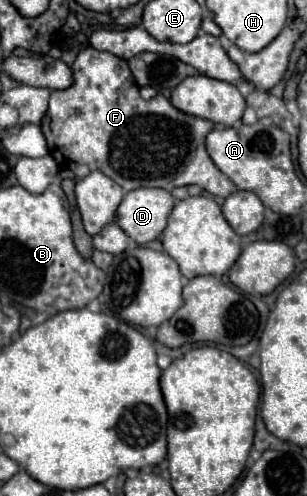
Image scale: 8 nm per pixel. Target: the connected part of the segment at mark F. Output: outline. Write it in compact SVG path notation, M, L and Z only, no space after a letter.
M90 45L78 53L72 71L74 85L66 91L50 93L50 109L40 123L50 155L60 167L72 169L78 179L90 175L92 171L102 171L124 191L138 187L160 187L172 191L182 185L198 185L214 197L228 197L236 191L236 185L212 163L206 151L206 135L214 129L212 121L178 111L164 95L144 101L138 93L134 77L130 75L128 63Z

